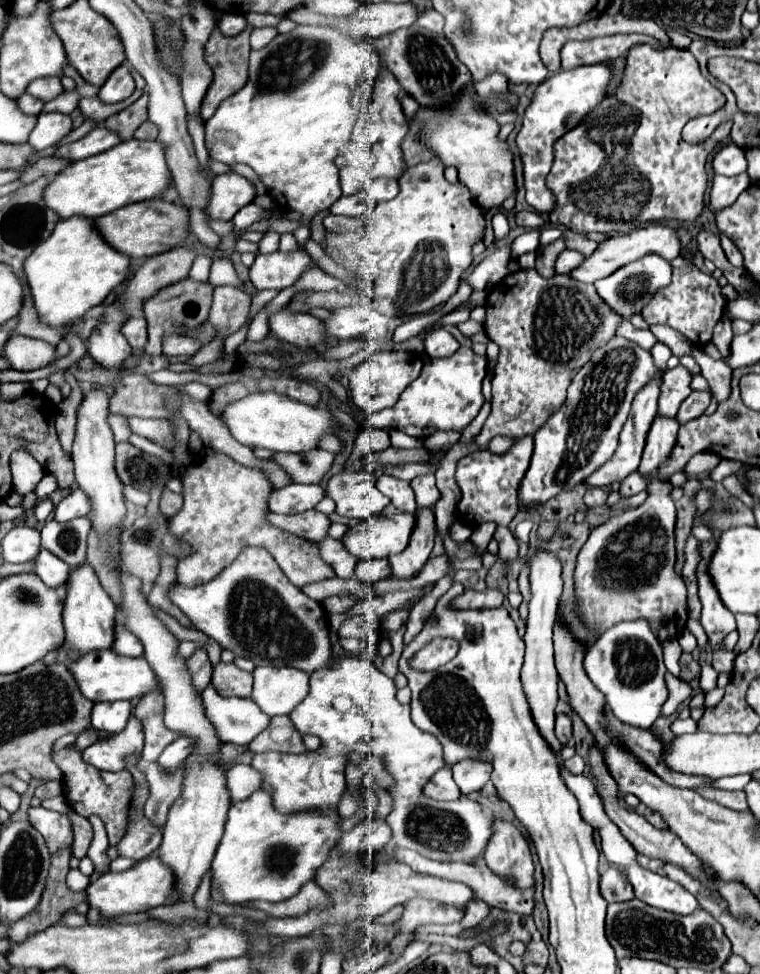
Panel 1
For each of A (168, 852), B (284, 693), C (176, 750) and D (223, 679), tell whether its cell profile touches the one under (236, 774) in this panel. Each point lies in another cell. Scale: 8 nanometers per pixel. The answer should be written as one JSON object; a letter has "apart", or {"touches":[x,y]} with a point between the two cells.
{"A":{"touches":[226,786]},"B":"apart","C":"apart","D":"apart"}

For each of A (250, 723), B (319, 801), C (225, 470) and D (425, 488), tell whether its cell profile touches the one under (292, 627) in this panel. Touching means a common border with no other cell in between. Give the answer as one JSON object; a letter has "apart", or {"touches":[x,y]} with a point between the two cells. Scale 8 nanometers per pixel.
{"A":"apart","B":{"touches":[322,668]},"C":{"touches":[234,560]},"D":"apart"}

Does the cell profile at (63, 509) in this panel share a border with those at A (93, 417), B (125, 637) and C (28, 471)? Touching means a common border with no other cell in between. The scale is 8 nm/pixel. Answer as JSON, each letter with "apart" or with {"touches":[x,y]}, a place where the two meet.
{"A":{"touches":[88,498]},"B":"apart","C":"apart"}

